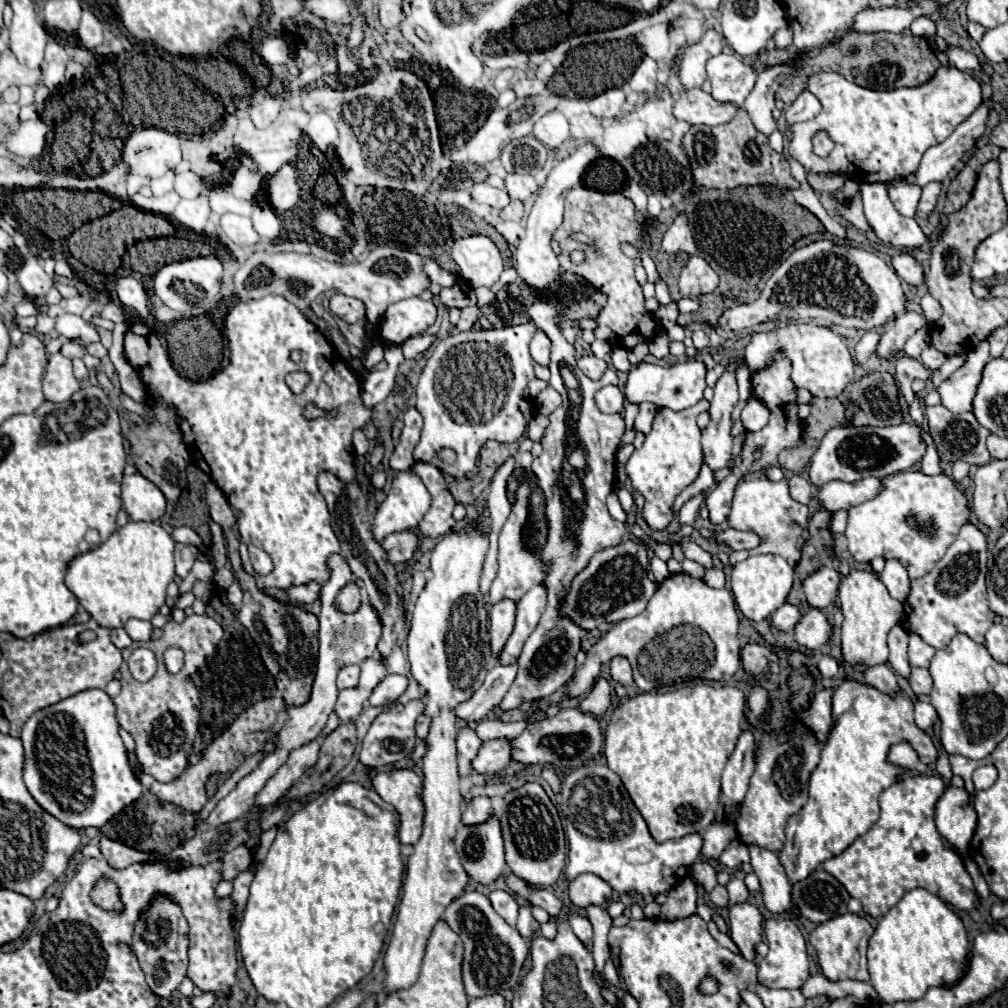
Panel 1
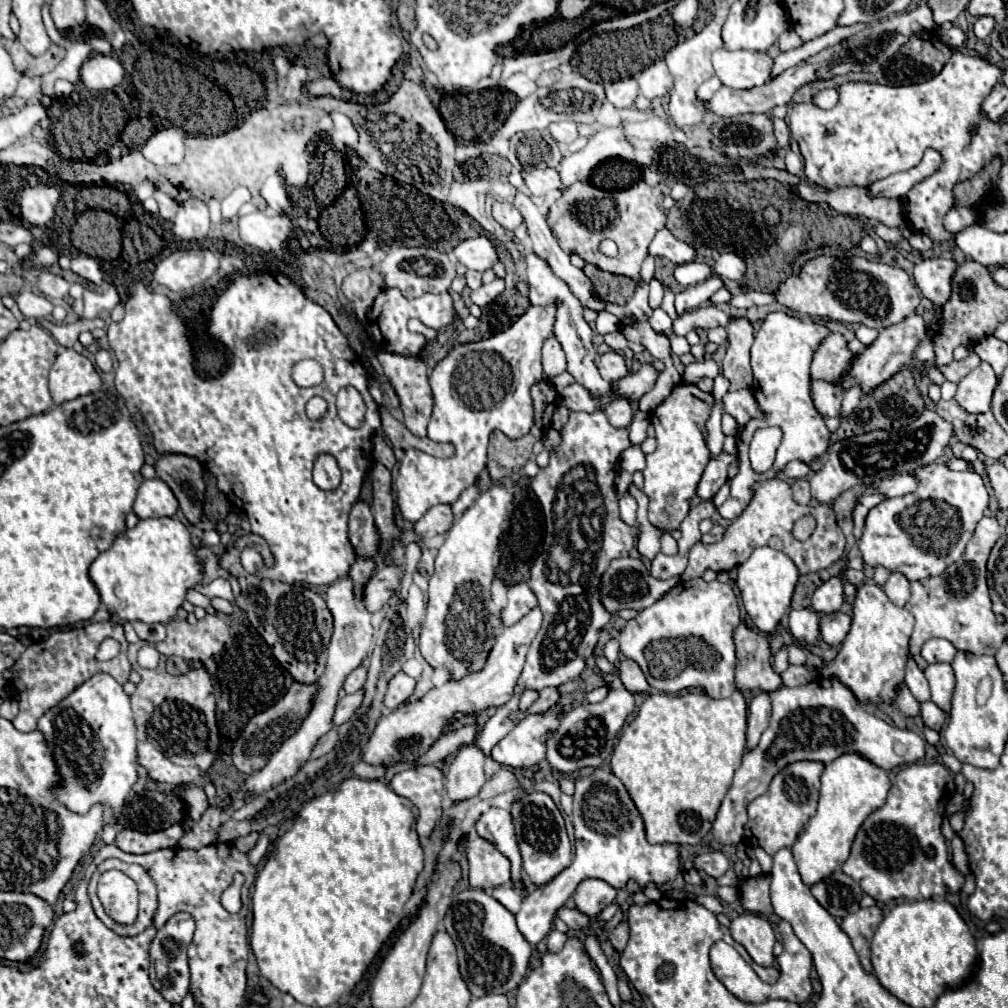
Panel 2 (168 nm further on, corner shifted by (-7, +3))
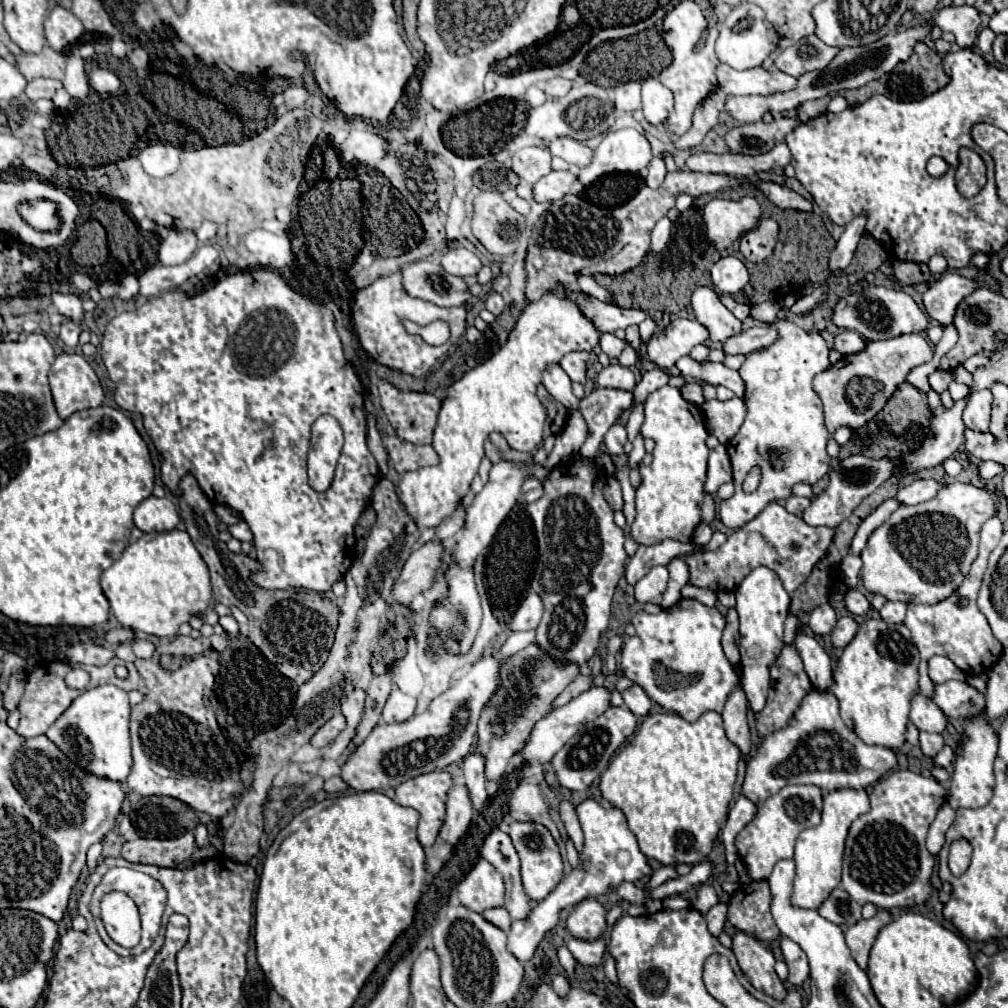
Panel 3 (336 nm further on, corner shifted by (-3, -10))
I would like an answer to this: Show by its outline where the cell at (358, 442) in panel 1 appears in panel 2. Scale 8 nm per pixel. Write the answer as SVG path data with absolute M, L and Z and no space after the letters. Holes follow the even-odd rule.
M345 387L337 393L337 409L339 417L349 425L349 427L359 427L363 423L365 415L365 403L359 395L357 389Z

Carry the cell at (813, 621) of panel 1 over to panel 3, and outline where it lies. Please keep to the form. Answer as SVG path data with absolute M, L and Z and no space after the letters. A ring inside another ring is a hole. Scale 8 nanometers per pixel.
M845 616L845 618L839 618L833 632L831 632L831 642L835 648L845 648L851 638L855 636L855 630L857 630L857 622L851 618L851 616Z

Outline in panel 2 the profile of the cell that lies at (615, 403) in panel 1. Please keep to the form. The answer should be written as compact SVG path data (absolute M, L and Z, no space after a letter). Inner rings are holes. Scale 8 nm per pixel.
M617 399L617 401L609 403L607 409L605 409L605 415L607 415L609 423L611 423L613 427L617 427L617 429L629 427L629 423L631 423L631 419L633 419L633 411L631 411L627 399Z

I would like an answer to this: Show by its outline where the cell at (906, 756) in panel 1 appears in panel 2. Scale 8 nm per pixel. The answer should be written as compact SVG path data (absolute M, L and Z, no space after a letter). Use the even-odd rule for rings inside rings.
M813 679L803 687L781 687L769 693L773 715L769 727L763 731L759 745L743 755L741 767L735 771L731 789L727 791L717 819L713 823L713 835L723 845L735 845L743 839L743 825L747 823L747 805L763 795L771 783L771 777L795 761L819 761L831 763L843 753L859 753L867 757L875 767L891 771L897 765L897 753L901 751L901 741L913 749L925 751L925 739L913 731L903 731L883 719L867 713L853 693L837 679Z

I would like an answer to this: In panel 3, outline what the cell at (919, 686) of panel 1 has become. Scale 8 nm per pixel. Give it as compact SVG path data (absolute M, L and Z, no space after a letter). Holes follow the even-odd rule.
M961 680L935 684L933 702L947 718L967 718L969 714L977 714L985 708L985 696L977 690L971 690L971 686Z

